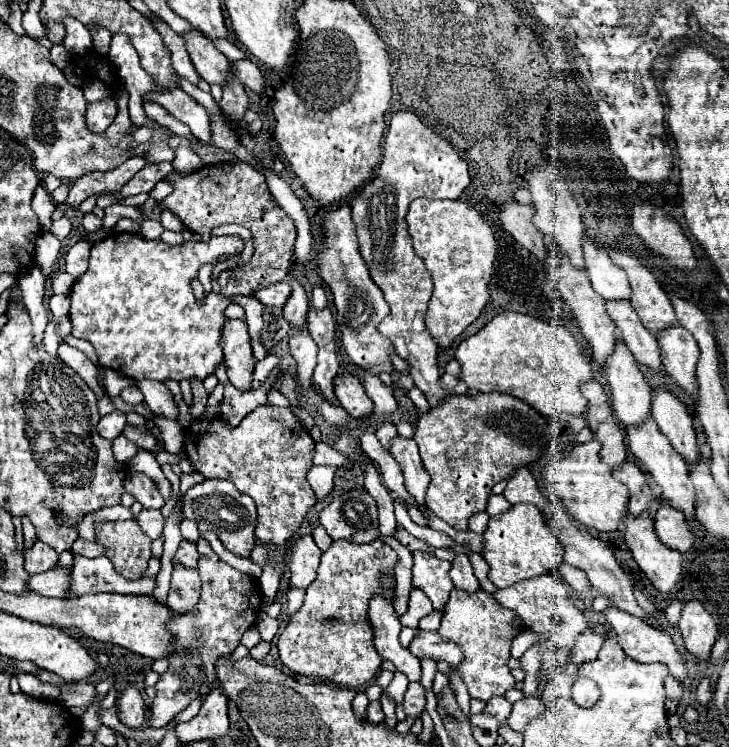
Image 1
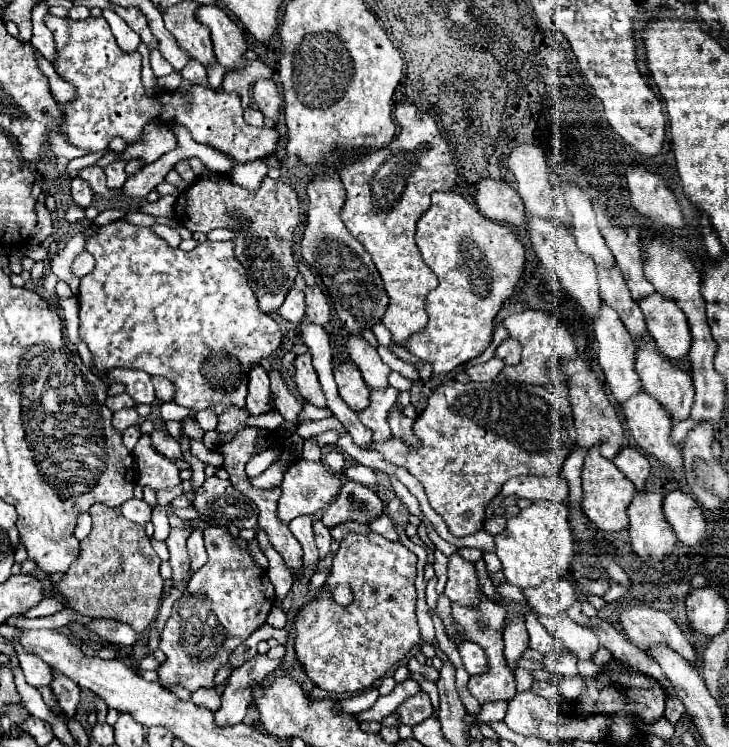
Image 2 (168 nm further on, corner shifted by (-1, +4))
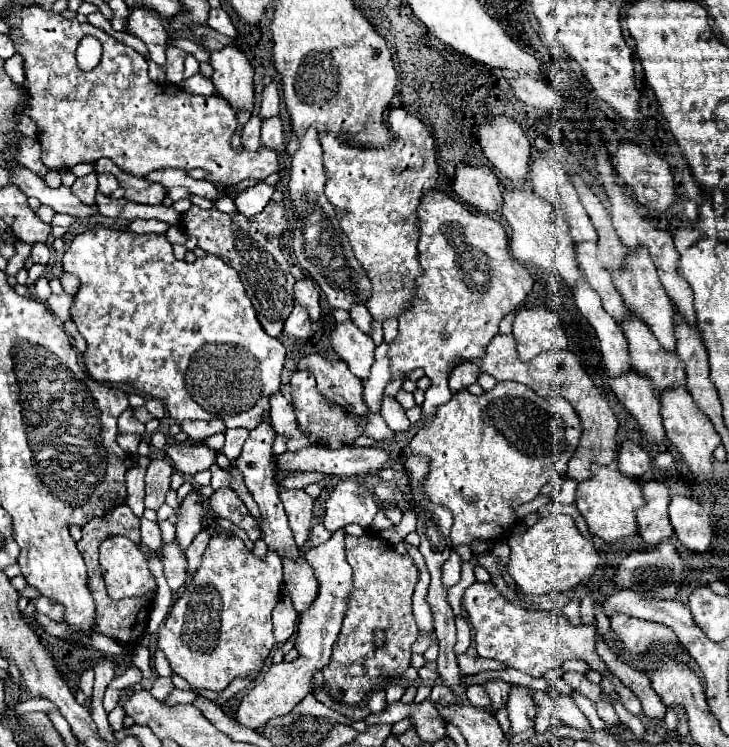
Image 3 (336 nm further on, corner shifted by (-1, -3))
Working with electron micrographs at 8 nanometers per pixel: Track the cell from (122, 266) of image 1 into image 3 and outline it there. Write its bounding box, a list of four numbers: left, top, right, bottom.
[62,228,286,430]

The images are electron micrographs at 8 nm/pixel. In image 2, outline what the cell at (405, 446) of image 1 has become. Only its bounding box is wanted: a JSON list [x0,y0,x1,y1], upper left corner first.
[388,405,418,447]

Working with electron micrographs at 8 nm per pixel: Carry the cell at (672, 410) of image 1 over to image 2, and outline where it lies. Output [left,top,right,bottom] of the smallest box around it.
[636,337,694,419]

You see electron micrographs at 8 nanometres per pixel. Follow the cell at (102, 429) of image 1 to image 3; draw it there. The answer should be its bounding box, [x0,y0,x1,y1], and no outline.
[118,410,144,434]

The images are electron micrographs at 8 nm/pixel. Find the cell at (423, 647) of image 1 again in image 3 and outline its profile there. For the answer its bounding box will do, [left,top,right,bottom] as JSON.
[482,678,510,710]

